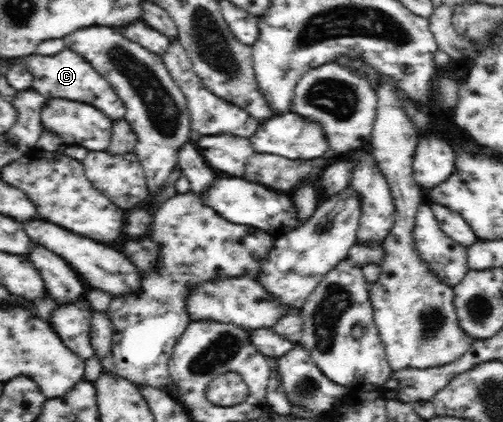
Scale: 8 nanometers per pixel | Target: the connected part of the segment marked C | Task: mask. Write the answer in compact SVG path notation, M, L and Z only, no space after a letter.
M70 49L60 51L54 57L42 57L38 53L29 56L17 58L19 63L23 63L31 74L34 75L32 85L37 93L44 97L64 97L70 101L80 101L80 103L90 103L98 107L106 117L110 119L123 119L125 117L124 105L118 99L118 95L112 91L109 81L106 81L102 75L98 75L86 59L76 55Z

